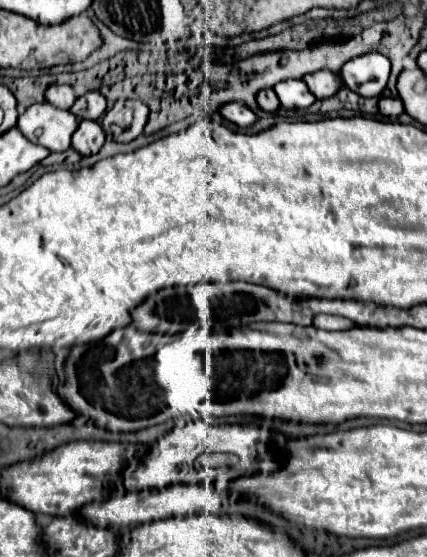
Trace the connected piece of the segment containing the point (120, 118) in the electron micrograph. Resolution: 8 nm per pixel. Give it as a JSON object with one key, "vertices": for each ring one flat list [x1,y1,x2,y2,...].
{"vertices":[[121,98,103,114,101,126,115,142,131,142,143,132,147,116,149,108,141,100]]}

